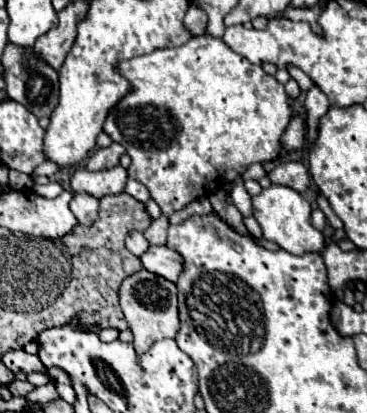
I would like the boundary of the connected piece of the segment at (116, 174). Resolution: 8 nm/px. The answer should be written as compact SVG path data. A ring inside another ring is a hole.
M121 165L95 173L87 169L77 169L71 177L71 189L73 193L89 193L95 199L101 199L105 195L121 193L127 177L127 169L123 169Z

